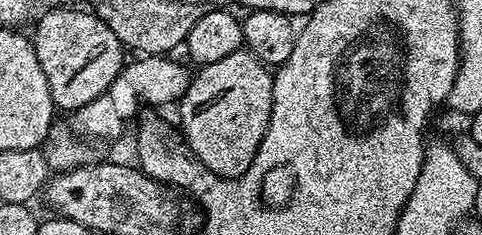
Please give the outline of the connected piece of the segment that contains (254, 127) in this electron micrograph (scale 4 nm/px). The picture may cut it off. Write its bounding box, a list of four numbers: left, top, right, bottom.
[178,50,274,180]

